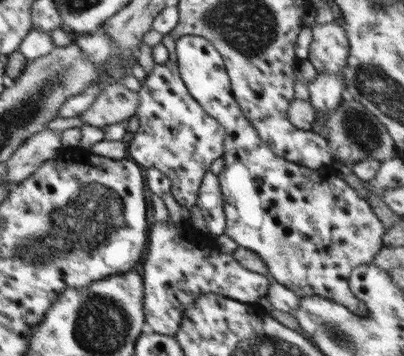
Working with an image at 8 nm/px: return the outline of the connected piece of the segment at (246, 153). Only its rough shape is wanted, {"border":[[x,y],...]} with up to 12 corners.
{"border":[[176,41],[181,80],[226,132],[224,233],[299,297],[367,315],[353,268],[386,229],[330,165],[275,155],[224,60]]}

